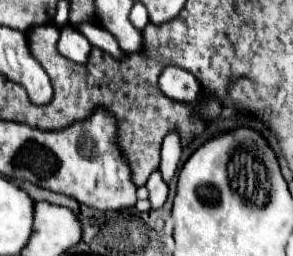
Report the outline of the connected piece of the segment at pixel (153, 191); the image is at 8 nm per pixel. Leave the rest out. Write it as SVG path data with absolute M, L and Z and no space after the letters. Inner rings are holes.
M159 169L149 177L149 181L147 181L147 189L149 189L151 209L159 209L159 207L167 201L167 193L169 193L169 187L167 187L167 183L163 181Z

